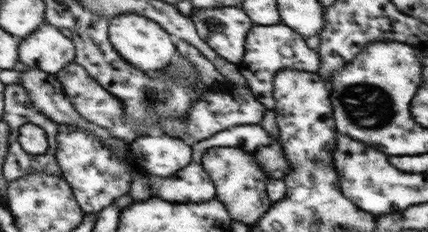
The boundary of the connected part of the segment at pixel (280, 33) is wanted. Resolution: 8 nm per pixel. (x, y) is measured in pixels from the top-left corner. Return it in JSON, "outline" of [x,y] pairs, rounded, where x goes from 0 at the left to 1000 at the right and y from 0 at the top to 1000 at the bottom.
{"outline":[[[657,99],[657,108],[600,108],[591,116],[575,159],[572,228],[563,267],[551,289],[558,315],[577,345],[577,366],[591,401],[591,418],[614,444],[624,470],[640,470],[643,319],[661,297],[699,297],[715,310],[741,310],[750,284],[745,224],[724,211],[713,168],[699,155],[685,125]]]}

